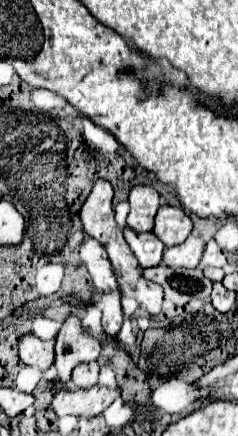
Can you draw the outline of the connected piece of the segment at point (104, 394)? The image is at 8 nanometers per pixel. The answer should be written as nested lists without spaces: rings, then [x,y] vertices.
[[[92,386],[88,390],[74,390],[74,392],[58,392],[54,398],[54,412],[58,416],[66,414],[96,416],[104,412],[118,396],[120,388],[106,388],[106,386]]]

